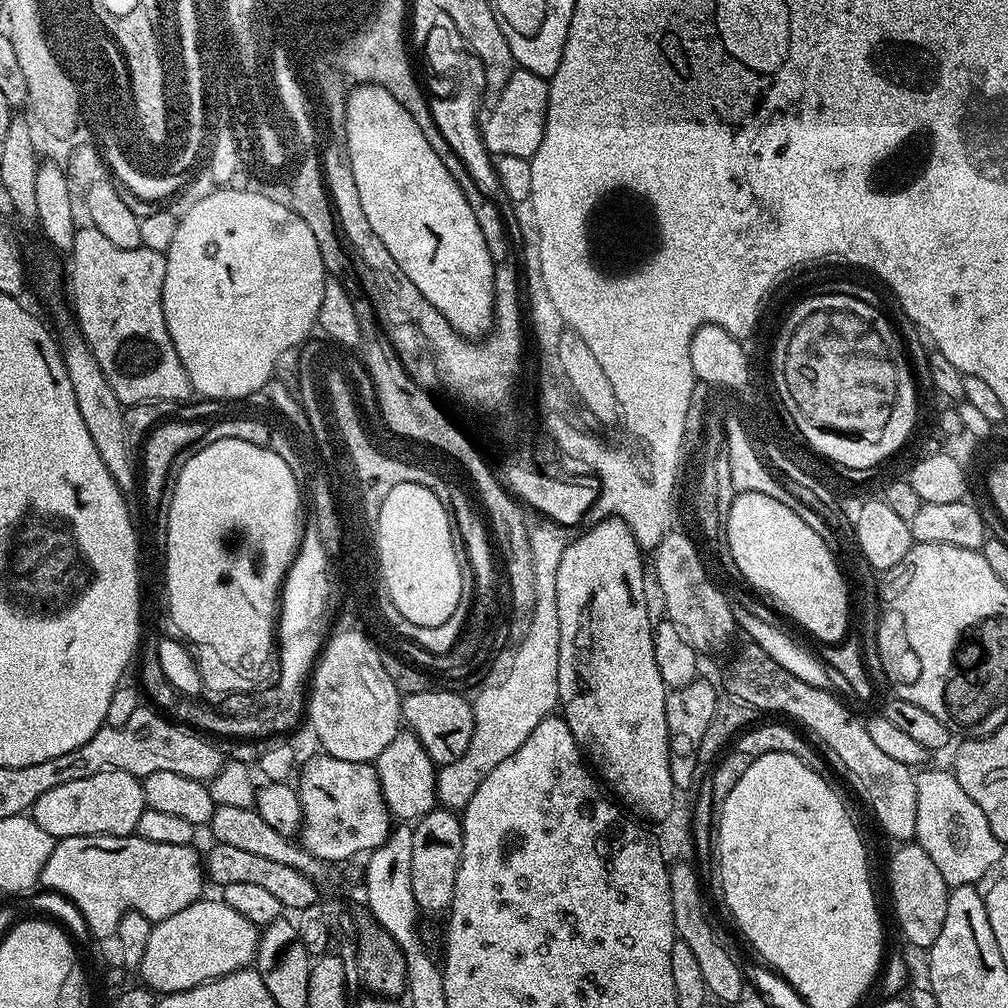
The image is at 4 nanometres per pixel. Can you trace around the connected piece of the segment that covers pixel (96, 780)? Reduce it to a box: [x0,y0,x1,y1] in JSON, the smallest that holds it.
[30,768,145,838]

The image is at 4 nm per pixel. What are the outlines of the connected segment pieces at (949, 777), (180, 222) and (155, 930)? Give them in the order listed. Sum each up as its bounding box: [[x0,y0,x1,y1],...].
[[915,767,1006,888],[162,187,326,402],[138,898,259,993]]

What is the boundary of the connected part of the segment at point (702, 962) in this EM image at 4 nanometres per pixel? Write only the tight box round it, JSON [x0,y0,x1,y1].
[669,863,746,1006]

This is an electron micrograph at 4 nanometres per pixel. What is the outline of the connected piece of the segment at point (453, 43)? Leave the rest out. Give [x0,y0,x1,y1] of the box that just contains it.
[424,12,503,202]

